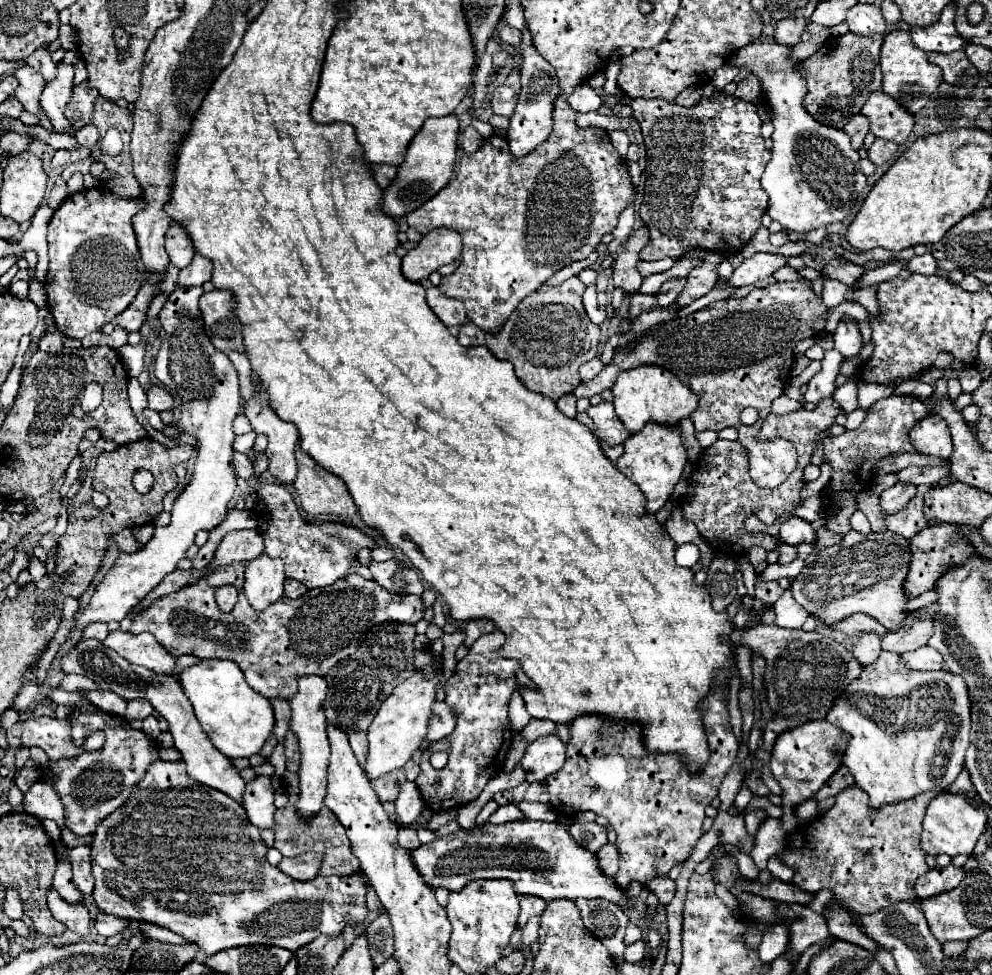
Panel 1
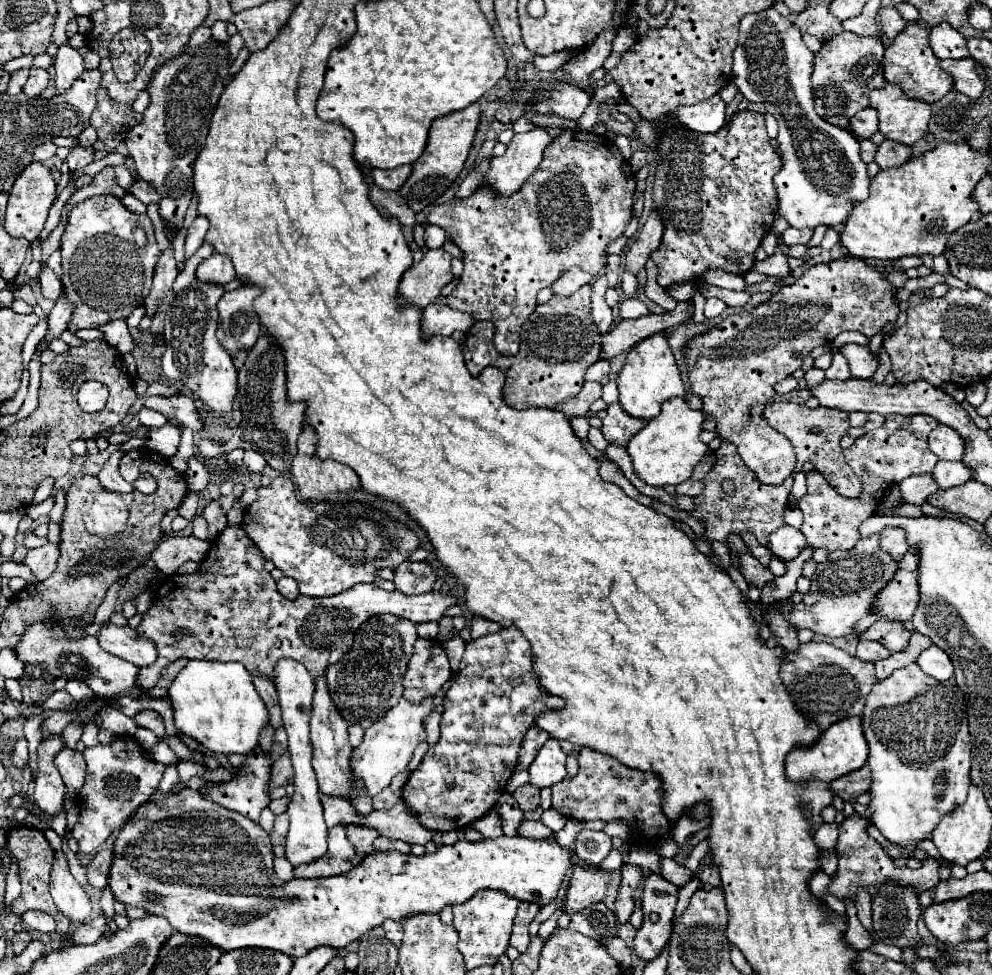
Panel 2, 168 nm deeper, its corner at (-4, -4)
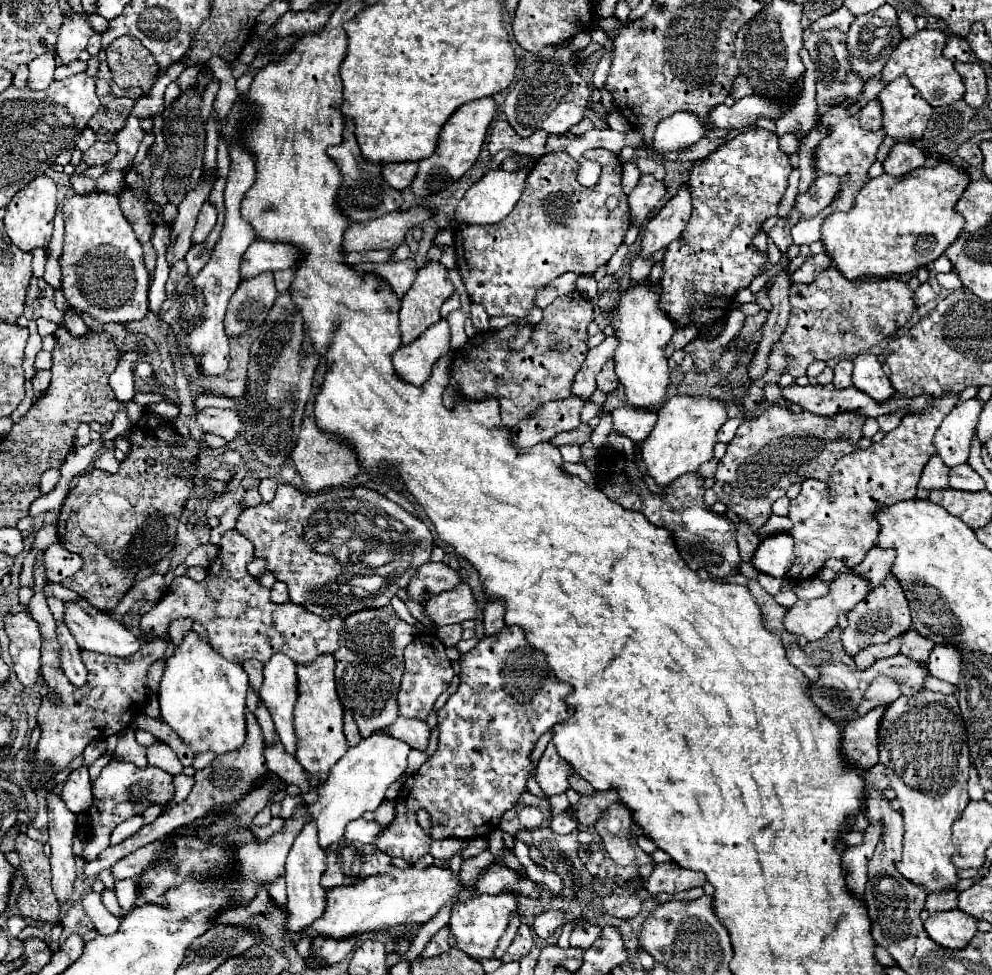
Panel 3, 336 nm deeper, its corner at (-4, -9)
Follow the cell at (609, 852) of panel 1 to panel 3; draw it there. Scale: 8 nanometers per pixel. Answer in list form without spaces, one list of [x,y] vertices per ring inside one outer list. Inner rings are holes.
[[[548,910],[548,912],[542,912],[542,914],[534,916],[532,930],[540,938],[550,938],[562,924],[564,924],[564,914],[556,912],[556,910]]]

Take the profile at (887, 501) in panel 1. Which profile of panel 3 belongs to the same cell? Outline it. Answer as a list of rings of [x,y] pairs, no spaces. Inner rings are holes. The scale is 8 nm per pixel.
[[[932,454],[932,458],[928,460],[928,464],[922,470],[918,488],[926,488],[926,490],[948,488],[948,472],[950,472],[950,468],[946,468],[942,458],[938,454]]]

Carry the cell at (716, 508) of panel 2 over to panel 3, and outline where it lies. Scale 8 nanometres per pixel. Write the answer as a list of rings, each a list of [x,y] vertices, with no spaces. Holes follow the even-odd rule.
[[[768,406],[760,416],[740,424],[734,440],[728,444],[726,456],[718,462],[716,470],[716,484],[714,490],[722,502],[738,502],[731,504],[731,508],[738,518],[746,520],[754,532],[770,518],[772,512],[772,502],[776,502],[780,496],[786,494],[786,490],[802,480],[816,478],[816,480],[826,480],[832,466],[836,460],[844,454],[850,454],[858,448],[858,440],[862,438],[862,426],[866,422],[864,414],[858,412],[846,412],[846,414],[834,414],[832,418],[810,414],[810,412],[790,412],[788,408],[780,406]],[[724,484],[732,484],[732,494],[724,494]]]

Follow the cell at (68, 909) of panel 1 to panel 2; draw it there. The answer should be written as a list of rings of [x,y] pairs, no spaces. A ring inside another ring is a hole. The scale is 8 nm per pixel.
[[[56,851],[54,869],[50,875],[50,893],[56,903],[56,909],[62,911],[72,923],[84,923],[90,919],[90,899],[80,887],[80,883],[70,875],[64,851]]]

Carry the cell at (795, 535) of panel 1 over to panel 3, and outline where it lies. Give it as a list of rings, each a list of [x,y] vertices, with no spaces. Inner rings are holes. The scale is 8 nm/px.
[[[774,534],[760,542],[750,564],[772,578],[784,578],[794,560],[794,540],[788,534]]]

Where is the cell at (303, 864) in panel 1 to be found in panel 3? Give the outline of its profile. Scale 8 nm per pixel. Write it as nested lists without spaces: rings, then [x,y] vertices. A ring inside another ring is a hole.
[[[342,840],[326,850],[328,854],[328,870],[322,876],[322,886],[326,890],[336,886],[352,886],[360,880],[386,874],[390,866],[390,856],[382,854],[374,844],[360,844]]]

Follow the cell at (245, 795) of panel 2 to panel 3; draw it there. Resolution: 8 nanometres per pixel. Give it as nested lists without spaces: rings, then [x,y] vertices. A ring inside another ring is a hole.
[[[246,708],[246,742],[242,744],[240,750],[234,750],[234,752],[226,752],[226,754],[220,754],[212,760],[212,764],[208,764],[206,768],[198,770],[194,774],[194,788],[192,792],[188,794],[188,798],[184,802],[178,802],[176,806],[164,810],[152,824],[148,826],[142,826],[134,836],[130,836],[128,840],[124,840],[122,844],[118,846],[108,846],[96,860],[92,862],[86,862],[84,864],[84,876],[86,878],[92,878],[96,874],[100,874],[102,870],[108,870],[110,866],[114,866],[118,860],[126,858],[130,852],[158,840],[158,838],[164,838],[166,834],[174,832],[176,828],[180,826],[186,826],[190,822],[194,822],[196,818],[202,818],[208,814],[208,810],[216,808],[216,806],[226,806],[224,814],[228,814],[236,804],[238,800],[252,788],[252,784],[260,778],[268,774],[268,768],[266,768],[266,760],[264,760],[264,736],[262,736],[262,730],[254,718],[254,714]]]

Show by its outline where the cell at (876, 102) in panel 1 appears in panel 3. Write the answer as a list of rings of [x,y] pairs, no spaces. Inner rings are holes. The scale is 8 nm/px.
[[[906,76],[890,82],[880,94],[884,114],[884,130],[898,142],[922,138],[932,116],[932,106],[918,94]]]

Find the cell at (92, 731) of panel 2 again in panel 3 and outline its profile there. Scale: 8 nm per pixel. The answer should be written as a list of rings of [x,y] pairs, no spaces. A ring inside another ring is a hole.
[[[82,766],[80,770],[72,772],[62,788],[62,800],[74,814],[84,814],[92,806],[92,786],[88,778],[88,768]]]

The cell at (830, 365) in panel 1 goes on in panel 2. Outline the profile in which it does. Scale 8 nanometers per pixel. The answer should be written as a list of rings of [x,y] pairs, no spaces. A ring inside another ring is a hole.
[[[834,353],[832,365],[826,369],[826,379],[838,379],[838,381],[846,381],[850,379],[850,369],[848,369],[848,361],[846,357],[842,357],[842,353]]]

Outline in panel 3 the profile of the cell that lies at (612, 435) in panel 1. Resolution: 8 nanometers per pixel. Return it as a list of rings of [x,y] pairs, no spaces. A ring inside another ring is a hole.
[[[622,406],[612,412],[614,428],[628,436],[632,442],[642,442],[650,436],[654,424],[656,424],[656,412],[654,410],[634,410],[634,406]]]

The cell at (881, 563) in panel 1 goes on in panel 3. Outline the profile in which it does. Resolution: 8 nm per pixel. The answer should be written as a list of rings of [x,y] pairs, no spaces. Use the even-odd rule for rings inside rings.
[[[850,570],[838,572],[838,578],[834,582],[830,582],[828,586],[830,586],[830,594],[826,594],[824,598],[816,598],[816,600],[808,600],[808,602],[798,600],[792,608],[788,608],[788,612],[784,616],[784,628],[790,634],[804,636],[808,642],[820,640],[826,632],[830,632],[836,626],[836,618],[840,612],[852,610],[870,592],[870,586],[866,586],[866,580],[856,578],[856,574],[850,574]]]

